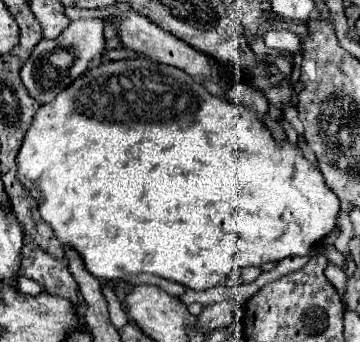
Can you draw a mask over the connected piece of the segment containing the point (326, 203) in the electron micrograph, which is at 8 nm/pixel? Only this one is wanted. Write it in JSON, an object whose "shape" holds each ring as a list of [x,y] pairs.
{"shape":[[[144,58],[92,62],[88,70],[78,76],[68,88],[58,92],[52,102],[42,104],[24,136],[24,142],[16,156],[16,166],[16,178],[28,190],[30,198],[38,202],[42,220],[54,230],[62,246],[76,250],[84,260],[86,270],[94,278],[104,282],[122,280],[134,274],[156,274],[194,290],[206,290],[220,284],[220,280],[236,268],[262,266],[268,260],[310,254],[312,248],[320,244],[336,226],[336,214],[340,210],[338,196],[324,184],[324,176],[320,174],[320,170],[302,156],[298,146],[290,146],[290,142],[278,146],[274,142],[272,130],[262,120],[252,116],[252,110],[236,102],[212,96],[200,82],[196,82],[196,78],[180,72],[178,68],[156,64]]]}

